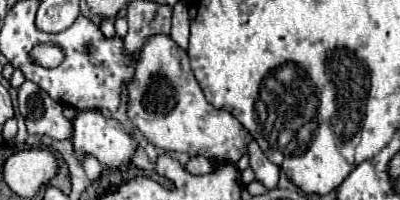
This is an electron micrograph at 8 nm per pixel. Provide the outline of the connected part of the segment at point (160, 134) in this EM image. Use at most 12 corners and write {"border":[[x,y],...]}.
{"border":[[153,36],[127,114],[157,148],[237,162],[247,130],[215,110],[187,52]]}

